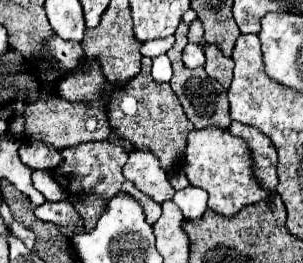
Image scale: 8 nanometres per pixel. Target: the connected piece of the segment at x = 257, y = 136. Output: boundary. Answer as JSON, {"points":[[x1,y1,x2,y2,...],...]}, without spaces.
{"points":[[240,122,230,124,230,134,246,140,250,154,252,154,252,174,258,180,258,184,270,192,270,196,276,196,278,186,278,152,272,140,262,134,260,130,252,126,244,126]]}

